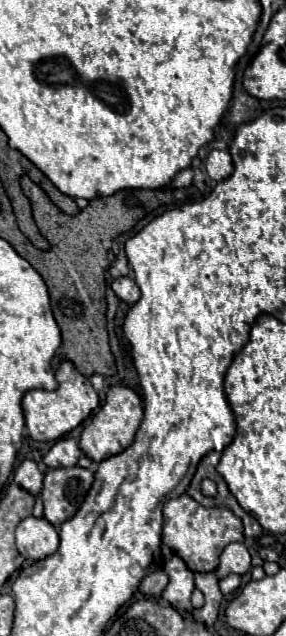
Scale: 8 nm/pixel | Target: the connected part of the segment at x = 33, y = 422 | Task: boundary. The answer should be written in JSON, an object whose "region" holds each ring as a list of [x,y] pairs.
{"region":[[[63,361],[55,373],[59,387],[55,391],[33,389],[23,397],[23,413],[25,425],[29,429],[31,439],[35,441],[55,441],[75,429],[83,419],[88,418],[99,407],[99,397],[91,387],[89,379],[83,377],[71,361]]]}

